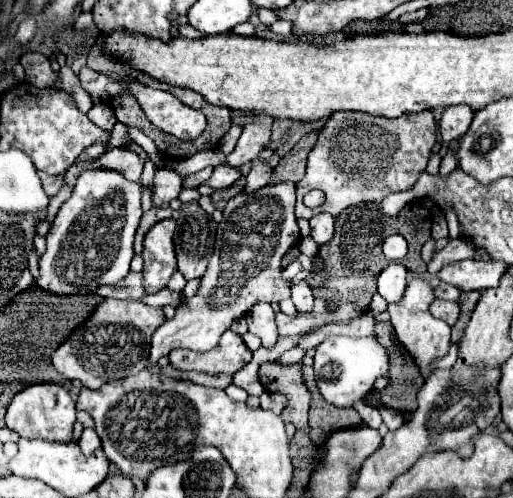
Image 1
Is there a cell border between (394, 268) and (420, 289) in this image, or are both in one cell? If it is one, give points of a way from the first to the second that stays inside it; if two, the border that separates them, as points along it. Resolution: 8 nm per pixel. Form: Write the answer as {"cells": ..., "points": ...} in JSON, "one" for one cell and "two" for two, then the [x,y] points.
{"cells":"two","points":[[389,303],[396,303],[402,299],[402,296],[405,292],[405,287],[407,286],[408,278],[410,278],[411,276]]}

